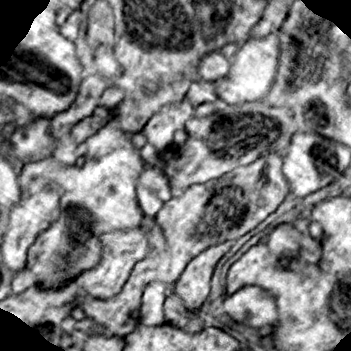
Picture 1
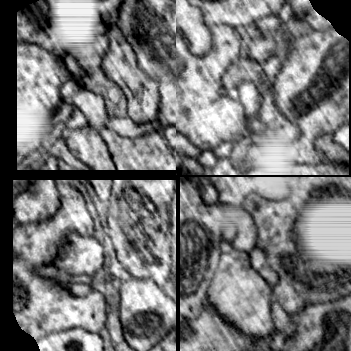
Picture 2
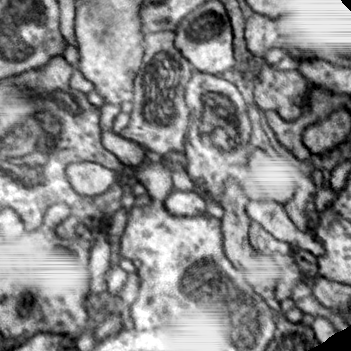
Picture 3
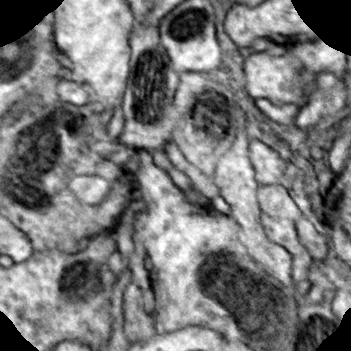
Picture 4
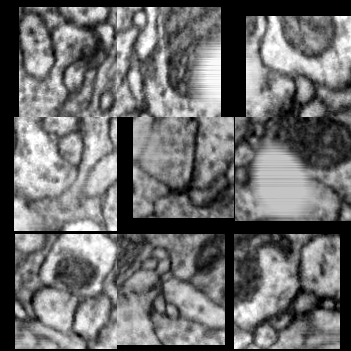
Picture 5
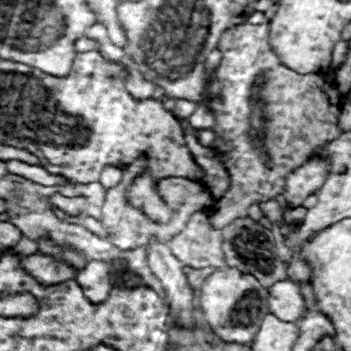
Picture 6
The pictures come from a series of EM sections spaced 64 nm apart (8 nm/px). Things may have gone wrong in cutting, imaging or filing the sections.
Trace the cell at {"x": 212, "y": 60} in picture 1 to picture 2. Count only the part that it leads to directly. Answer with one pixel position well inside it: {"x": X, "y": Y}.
{"x": 259, "y": 260}

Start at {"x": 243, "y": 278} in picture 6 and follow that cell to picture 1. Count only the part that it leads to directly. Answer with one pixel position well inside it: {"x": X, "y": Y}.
{"x": 310, "y": 160}

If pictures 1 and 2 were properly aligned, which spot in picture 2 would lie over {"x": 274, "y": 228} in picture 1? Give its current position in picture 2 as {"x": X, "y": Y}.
{"x": 101, "y": 251}

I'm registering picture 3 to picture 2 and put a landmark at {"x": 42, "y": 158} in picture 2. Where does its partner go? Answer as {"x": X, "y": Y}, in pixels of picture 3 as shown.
{"x": 326, "y": 172}

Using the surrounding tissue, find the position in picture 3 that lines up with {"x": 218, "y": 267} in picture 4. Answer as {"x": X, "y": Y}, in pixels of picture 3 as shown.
{"x": 206, "y": 272}

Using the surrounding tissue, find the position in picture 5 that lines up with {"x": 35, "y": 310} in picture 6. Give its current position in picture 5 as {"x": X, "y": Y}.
{"x": 33, "y": 73}

